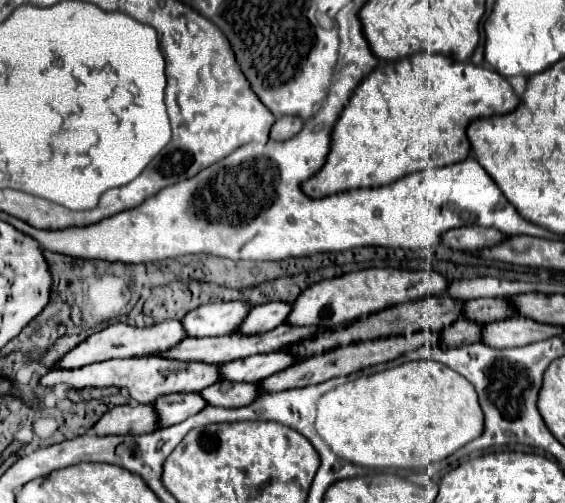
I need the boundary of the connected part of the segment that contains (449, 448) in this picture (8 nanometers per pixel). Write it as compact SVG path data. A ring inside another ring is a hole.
M430 359L410 361L368 377L358 377L346 385L328 391L318 401L318 417L316 417L318 435L330 445L330 449L340 459L374 469L428 467L430 463L446 459L472 439L480 437L484 431L482 425L484 413L480 409L478 395L472 383L460 377L450 367Z

